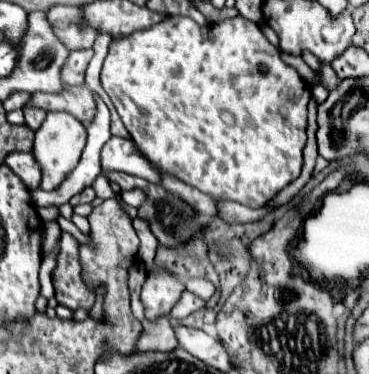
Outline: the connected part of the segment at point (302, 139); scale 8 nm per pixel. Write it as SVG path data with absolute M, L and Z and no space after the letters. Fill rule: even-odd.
M170 16L164 22L160 22L158 26L152 26L148 30L140 30L140 32L134 32L130 36L124 36L124 38L112 38L110 48L108 48L108 56L106 56L102 72L100 72L100 80L102 80L102 88L110 96L116 112L120 114L126 130L130 132L132 140L142 150L142 154L150 162L158 164L160 170L164 170L164 172L180 178L182 182L214 196L216 200L234 200L234 202L240 202L240 204L250 206L250 208L260 208L260 206L268 204L284 186L288 186L292 180L296 180L300 176L302 150L304 150L304 144L306 144L310 88L292 66L288 66L280 60L280 52L264 38L258 24L254 24L254 22L250 22L242 16L224 20L216 26L214 24L198 26L190 18ZM260 64L268 66L266 74L260 74L260 70L258 70Z

